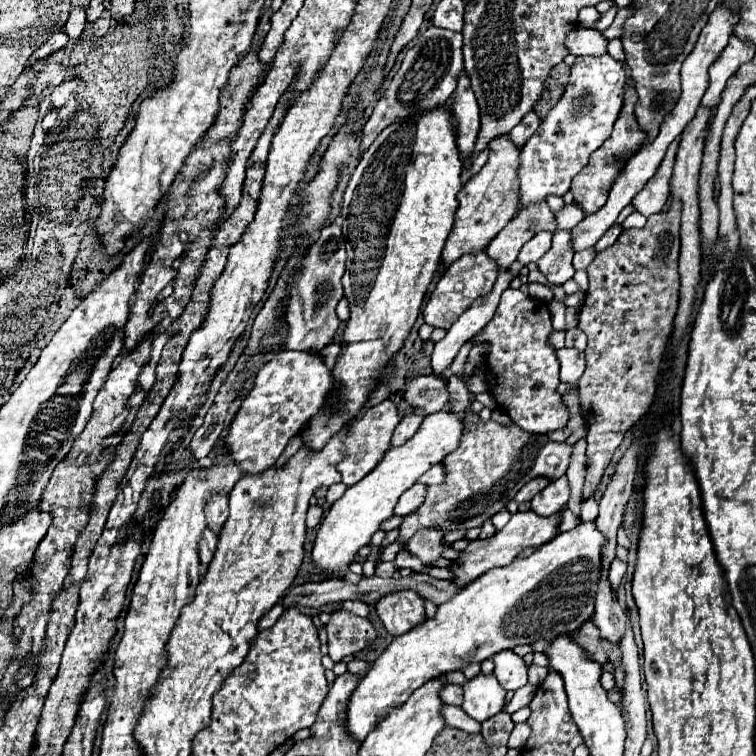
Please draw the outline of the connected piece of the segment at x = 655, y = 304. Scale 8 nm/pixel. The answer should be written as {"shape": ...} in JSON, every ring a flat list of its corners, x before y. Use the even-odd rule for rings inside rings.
{"shape":[[672,202,672,206,666,210,666,212,658,212,654,216,648,216,648,222,644,228,630,228,630,230,622,230,622,234,618,236,618,240,606,248,604,252,598,252,596,258,592,260,592,264,586,268,588,272,588,280,590,280,590,288,586,292,586,300,580,308,580,316,578,316,578,328,588,336,588,346,584,350,586,354,586,370,580,378,580,384,578,384,578,394,580,394,580,404,590,404,590,408,584,412,584,420,588,422,588,434,586,434,586,442,588,442,588,474,586,474,586,482,584,482,584,490,582,490,582,498,588,498,596,492,598,484,600,484,600,478,604,474,604,468,608,466,608,462,612,460,612,454,614,450,620,446,626,430,630,426,634,426,650,408,652,400,654,400,654,394,656,394,656,378,658,378,658,372,660,372,660,364,662,364,662,356,666,352,666,344,668,344,668,338,670,338,670,332,672,332,672,322,674,322,674,316,676,316,676,308,678,308,678,288,680,288,680,280,678,280,678,250,680,250,680,204,678,202]]}

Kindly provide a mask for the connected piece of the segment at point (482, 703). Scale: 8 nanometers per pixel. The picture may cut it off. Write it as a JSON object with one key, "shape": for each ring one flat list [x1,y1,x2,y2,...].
{"shape":[[478,674,476,678,464,684,462,710,470,718,484,722,504,708,504,696,506,696,506,690,498,684,494,674,490,676]]}

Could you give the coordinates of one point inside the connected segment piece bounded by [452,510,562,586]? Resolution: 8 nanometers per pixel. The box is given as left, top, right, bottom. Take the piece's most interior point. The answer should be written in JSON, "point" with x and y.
{"point":[526,529]}

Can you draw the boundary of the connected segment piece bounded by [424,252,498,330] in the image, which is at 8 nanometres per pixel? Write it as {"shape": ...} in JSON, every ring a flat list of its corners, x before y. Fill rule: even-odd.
{"shape":[[486,252,466,254,466,256,458,258,456,262,452,262,446,268,444,276,440,278,436,290,430,294,430,300,428,300,426,308,424,308,424,320,426,320,426,324,432,324,436,328,448,330,478,298,488,296,492,292,496,276,498,276,496,264,494,264,494,260,488,258]]}

